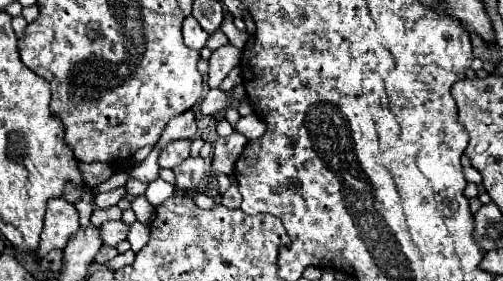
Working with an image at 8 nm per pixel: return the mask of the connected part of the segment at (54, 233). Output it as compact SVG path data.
M54 197L48 201L42 239L36 249L36 257L42 259L52 249L64 249L70 237L80 229L78 211L72 203L62 197Z

